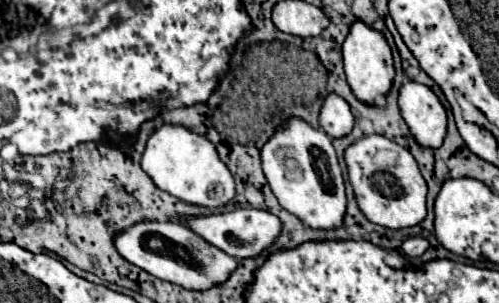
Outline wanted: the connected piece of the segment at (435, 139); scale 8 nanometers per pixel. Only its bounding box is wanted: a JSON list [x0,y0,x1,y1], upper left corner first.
[399,81,447,149]

